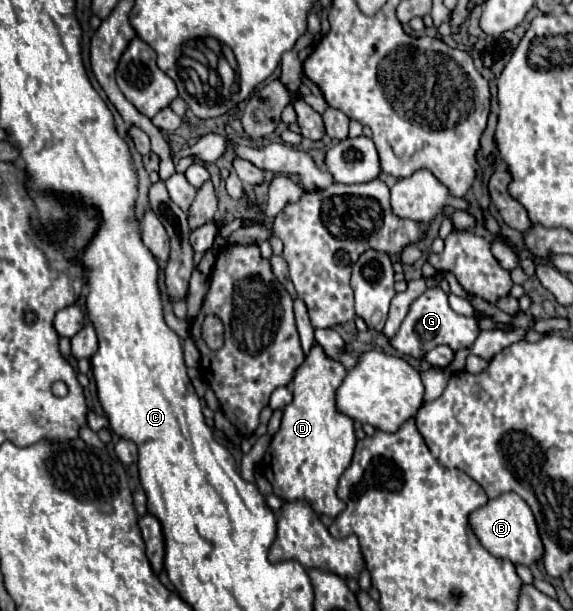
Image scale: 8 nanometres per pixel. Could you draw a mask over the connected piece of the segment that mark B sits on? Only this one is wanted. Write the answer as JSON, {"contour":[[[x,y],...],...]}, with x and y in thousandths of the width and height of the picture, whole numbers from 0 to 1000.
{"contour":[[[880,805],[866,815],[855,815],[845,828],[820,841],[820,864],[827,867],[838,890],[862,910],[883,913],[897,923],[925,926],[946,913],[946,884],[939,877],[939,864],[921,825],[897,805]]]}

